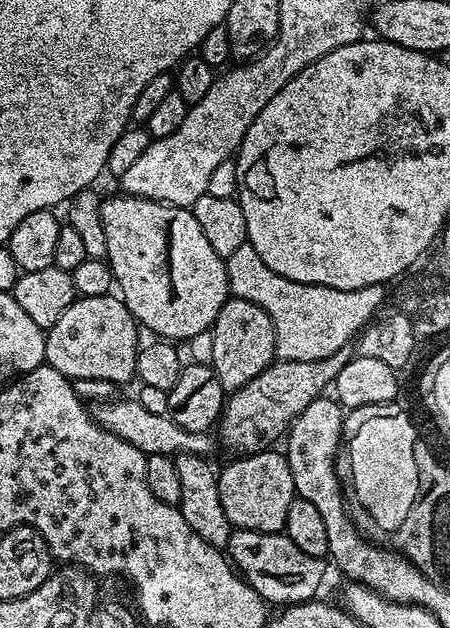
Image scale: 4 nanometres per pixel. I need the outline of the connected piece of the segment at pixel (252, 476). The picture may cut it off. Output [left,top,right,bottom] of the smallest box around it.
[218,450,295,532]

